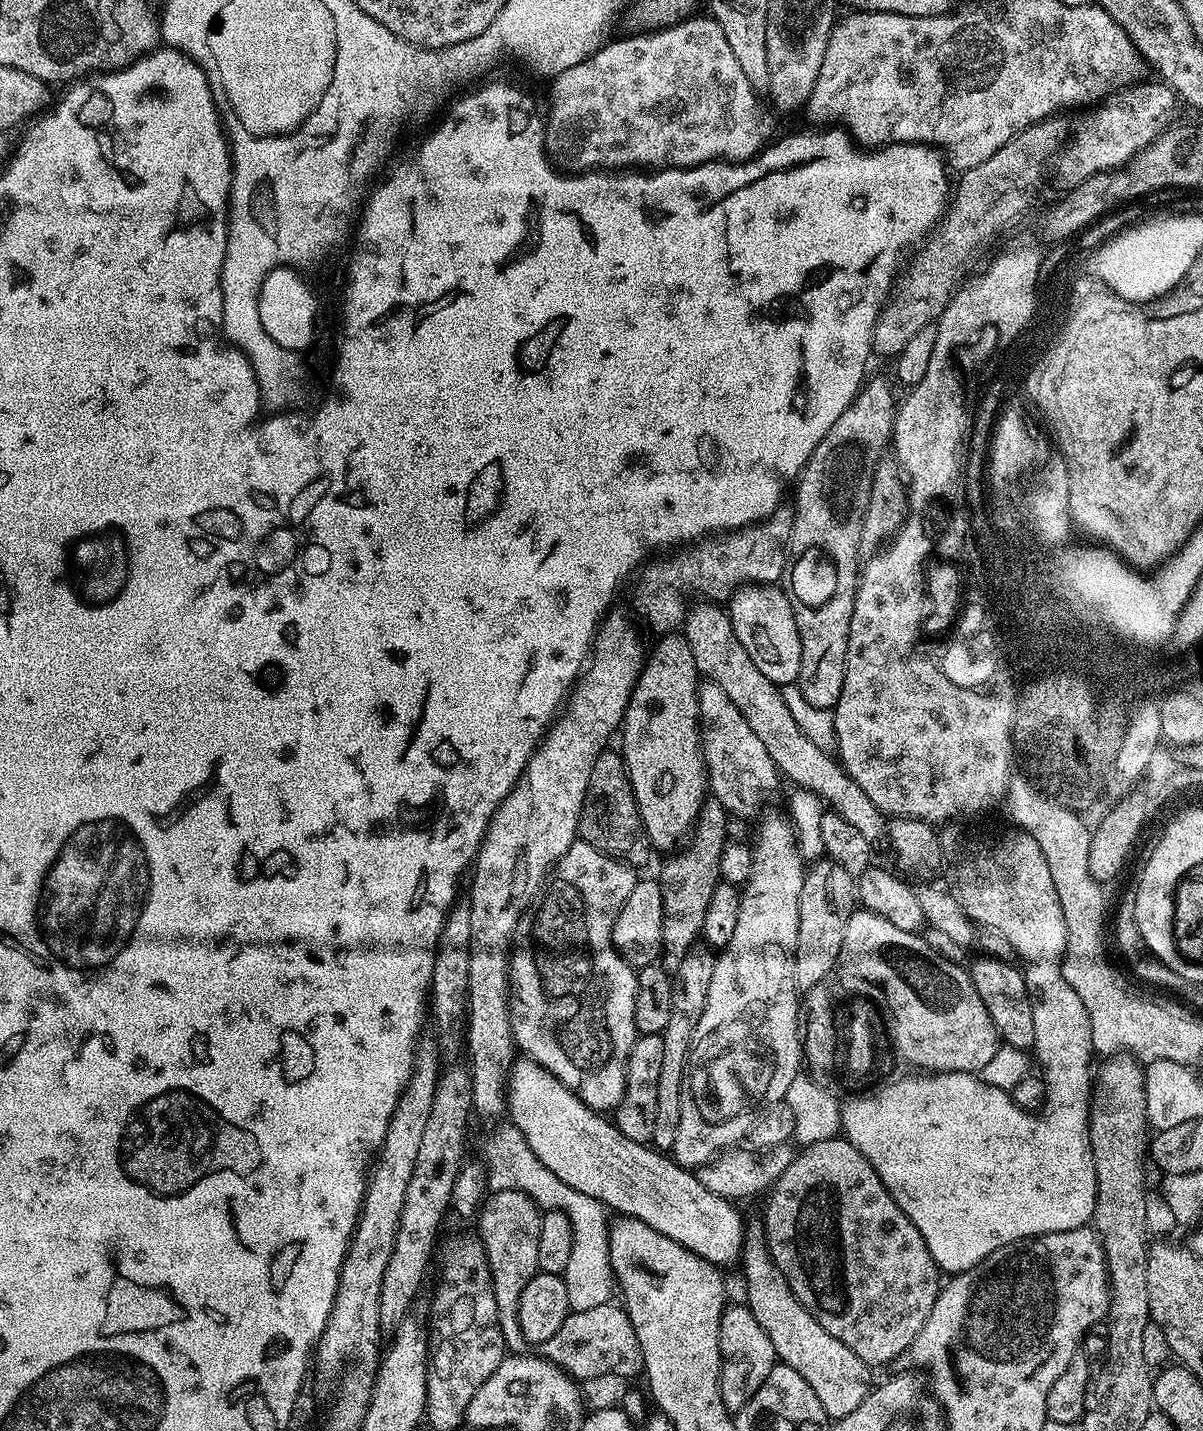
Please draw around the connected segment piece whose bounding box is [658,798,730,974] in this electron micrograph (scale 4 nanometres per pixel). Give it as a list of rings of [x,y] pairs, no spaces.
[[[715,798],[705,799],[696,819],[690,843],[677,854],[669,855],[665,859],[668,861],[665,862],[664,869],[661,870],[660,876],[658,875],[664,903],[662,967],[669,974],[678,970],[682,960],[688,956],[690,950],[697,947],[701,939],[700,927],[702,918],[706,918],[706,906],[710,906],[710,897],[713,896],[717,884],[721,883],[720,855],[729,839],[728,820],[730,821],[730,814],[722,806],[722,802],[718,802]]]

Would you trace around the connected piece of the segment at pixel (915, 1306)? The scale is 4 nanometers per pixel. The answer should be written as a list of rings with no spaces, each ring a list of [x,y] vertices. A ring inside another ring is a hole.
[[[846,1138],[814,1142],[813,1145],[805,1147],[797,1153],[794,1162],[786,1170],[786,1174],[782,1174],[782,1178],[778,1178],[778,1182],[772,1185],[766,1199],[768,1199],[768,1205],[764,1208],[762,1239],[768,1245],[772,1261],[778,1266],[778,1270],[782,1270],[790,1290],[794,1290],[794,1298],[798,1298],[798,1302],[802,1302],[802,1306],[807,1312],[820,1323],[822,1330],[834,1334],[834,1338],[838,1338],[838,1342],[842,1342],[842,1346],[850,1346],[850,1350],[854,1350],[854,1354],[858,1354],[858,1358],[862,1358],[862,1362],[869,1366],[888,1364],[891,1360],[898,1359],[903,1352],[907,1353],[918,1338],[926,1318],[930,1318],[930,1310],[934,1310],[934,1302],[942,1287],[942,1273],[940,1267],[934,1262],[918,1226],[914,1226],[914,1222],[910,1222],[910,1218],[906,1218],[906,1214],[900,1209],[898,1202],[894,1202],[894,1198],[886,1190],[882,1178],[878,1178],[874,1166],[870,1166],[868,1159]]]

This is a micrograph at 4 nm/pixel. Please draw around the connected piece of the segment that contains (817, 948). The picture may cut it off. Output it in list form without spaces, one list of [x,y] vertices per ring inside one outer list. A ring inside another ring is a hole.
[[[821,858],[805,871],[802,894],[798,898],[798,938],[794,956],[793,982],[801,993],[811,990],[815,984],[823,984],[833,975],[836,959],[842,950],[842,934],[846,934],[846,922],[854,911],[854,878],[832,860]]]

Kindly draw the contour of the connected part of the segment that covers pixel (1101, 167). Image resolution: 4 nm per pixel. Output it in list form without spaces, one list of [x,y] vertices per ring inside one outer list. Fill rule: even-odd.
[[[1163,82],[1156,84],[1136,84],[1133,88],[1128,88],[1125,92],[1117,94],[1113,100],[1108,101],[1092,118],[1092,125],[1085,132],[1080,133],[1076,142],[1067,147],[1063,153],[1060,163],[1060,184],[1064,190],[1077,188],[1086,178],[1090,178],[1096,172],[1111,172],[1125,167],[1144,148],[1160,139],[1165,132],[1173,127],[1172,119],[1176,116],[1176,104],[1178,97],[1174,89],[1168,87]]]

